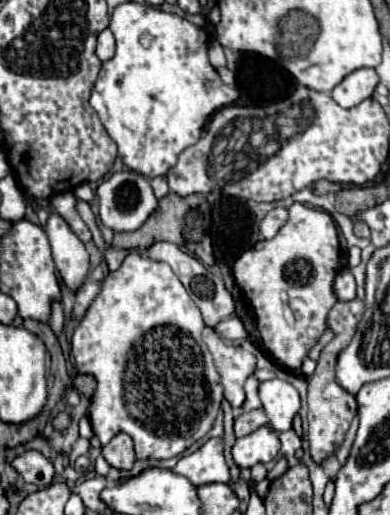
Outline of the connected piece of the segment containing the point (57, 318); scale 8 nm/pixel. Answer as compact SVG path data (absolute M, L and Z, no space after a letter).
M53 304L53 312L51 312L49 326L51 326L51 330L53 330L55 336L61 334L61 330L63 330L63 308L59 304Z

